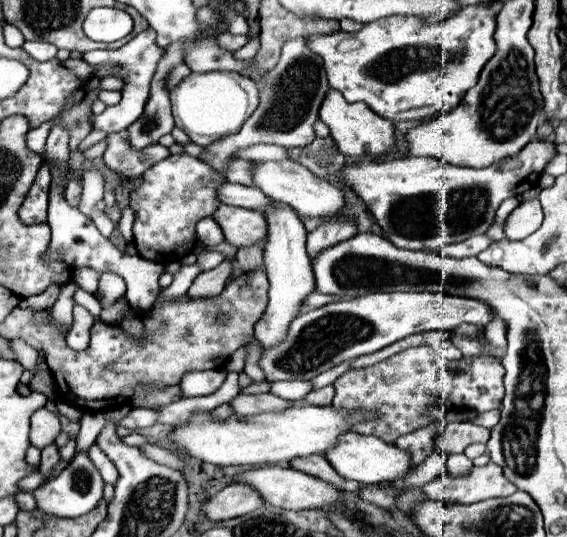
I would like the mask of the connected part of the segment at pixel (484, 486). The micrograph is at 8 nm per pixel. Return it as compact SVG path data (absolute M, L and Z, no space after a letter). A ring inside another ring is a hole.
M488 462L486 466L472 466L468 474L456 478L444 470L422 490L430 500L442 500L444 504L472 504L494 496L510 496L518 488L506 480L498 464Z

